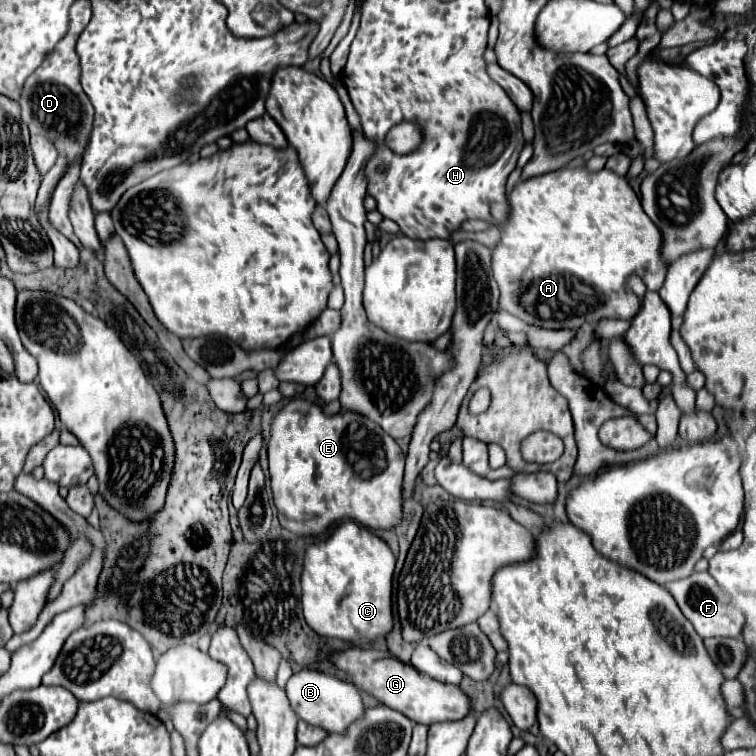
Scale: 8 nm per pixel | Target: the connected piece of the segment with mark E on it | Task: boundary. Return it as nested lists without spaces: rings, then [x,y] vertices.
[[[292,400],[288,402],[274,418],[272,422],[272,432],[270,432],[270,444],[268,444],[268,460],[270,460],[270,488],[272,488],[272,500],[274,506],[278,510],[278,520],[280,524],[300,536],[318,536],[322,532],[326,532],[334,522],[340,520],[354,520],[356,524],[362,524],[370,530],[392,530],[402,522],[402,480],[404,480],[404,454],[400,450],[400,446],[396,444],[394,438],[390,438],[388,434],[382,432],[382,428],[378,424],[374,424],[372,420],[368,420],[362,414],[356,412],[344,412],[344,414],[336,414],[336,416],[326,416],[322,412],[320,406],[310,404],[306,400]]]

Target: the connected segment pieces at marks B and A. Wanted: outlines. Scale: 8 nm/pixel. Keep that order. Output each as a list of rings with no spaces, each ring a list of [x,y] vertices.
[[[300,670],[292,674],[292,678],[286,684],[286,694],[288,694],[290,706],[294,708],[300,720],[320,726],[326,732],[344,732],[348,724],[352,724],[364,714],[360,690],[354,684],[318,670]]]
[[[584,168],[556,170],[556,172],[550,172],[544,176],[536,176],[536,178],[528,178],[524,182],[518,182],[516,188],[510,192],[510,206],[512,206],[512,214],[510,214],[510,220],[506,224],[502,224],[502,240],[492,250],[492,270],[494,270],[494,278],[498,282],[498,288],[500,288],[500,308],[510,312],[512,316],[516,316],[528,324],[544,326],[544,328],[552,328],[552,330],[560,330],[560,328],[578,330],[582,324],[594,326],[602,318],[632,320],[632,316],[640,310],[640,298],[636,294],[626,292],[626,288],[624,288],[626,278],[632,272],[645,268],[643,282],[647,290],[658,292],[658,288],[664,284],[666,272],[662,272],[662,268],[658,268],[658,248],[662,248],[662,232],[658,232],[658,228],[654,228],[654,222],[646,216],[646,212],[642,212],[642,202],[624,176],[618,176],[616,172],[606,170],[606,168],[600,170],[598,174],[588,174]]]

